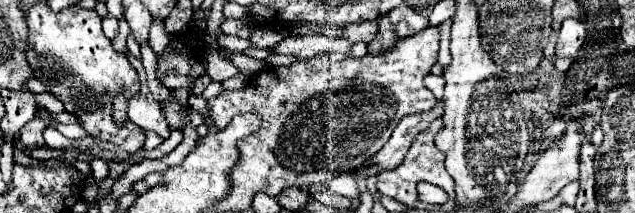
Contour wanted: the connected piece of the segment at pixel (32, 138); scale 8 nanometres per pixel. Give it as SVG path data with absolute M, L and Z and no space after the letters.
M40 118L30 120L22 130L20 130L20 140L28 146L28 148L40 148L44 146L44 138L42 138L42 128L48 128L46 122L42 122Z

